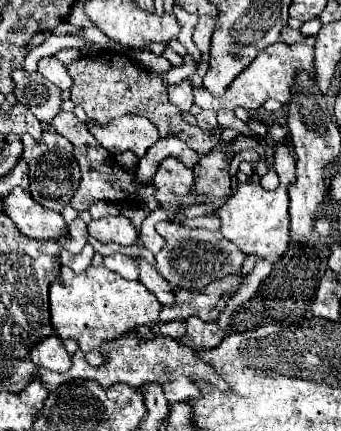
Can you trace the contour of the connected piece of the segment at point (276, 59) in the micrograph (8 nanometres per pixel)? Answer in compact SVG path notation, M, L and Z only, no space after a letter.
M304 36L302 42L296 44L284 44L284 42L276 42L272 46L268 46L264 52L260 52L260 56L256 56L256 60L232 82L232 88L228 88L228 92L224 96L212 96L210 92L204 90L194 90L194 104L204 108L204 110L234 110L236 106L242 106L246 110L254 110L260 108L264 104L264 100L274 98L282 104L288 104L292 98L292 86L296 84L296 72L298 70L306 70L312 80L316 82L316 72L314 72L314 36Z

